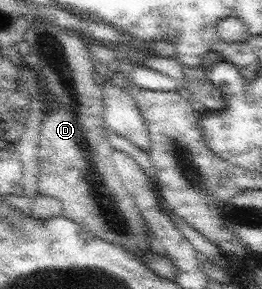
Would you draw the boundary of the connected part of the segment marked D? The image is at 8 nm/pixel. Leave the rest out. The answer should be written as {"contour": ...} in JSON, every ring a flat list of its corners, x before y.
{"contour":[[40,16,36,18,35,24,30,24,30,28,25,34,25,40,34,53,40,57,38,64,42,70,41,75,44,77,49,93,55,97,55,101,60,105,59,108,47,112,41,125,37,154,38,192,40,195,58,198,58,201,62,202,61,215,85,226,98,238,121,244,127,251,134,252,134,254,138,250,140,252,148,250,148,234,146,232,148,232,149,225,140,213,134,197,122,182,114,166,114,159,112,159,115,149,107,138,107,124,105,123,103,106,104,94,96,82,96,62,89,49,90,40,78,30,72,30,66,26,56,26,50,20,40,22]]}

